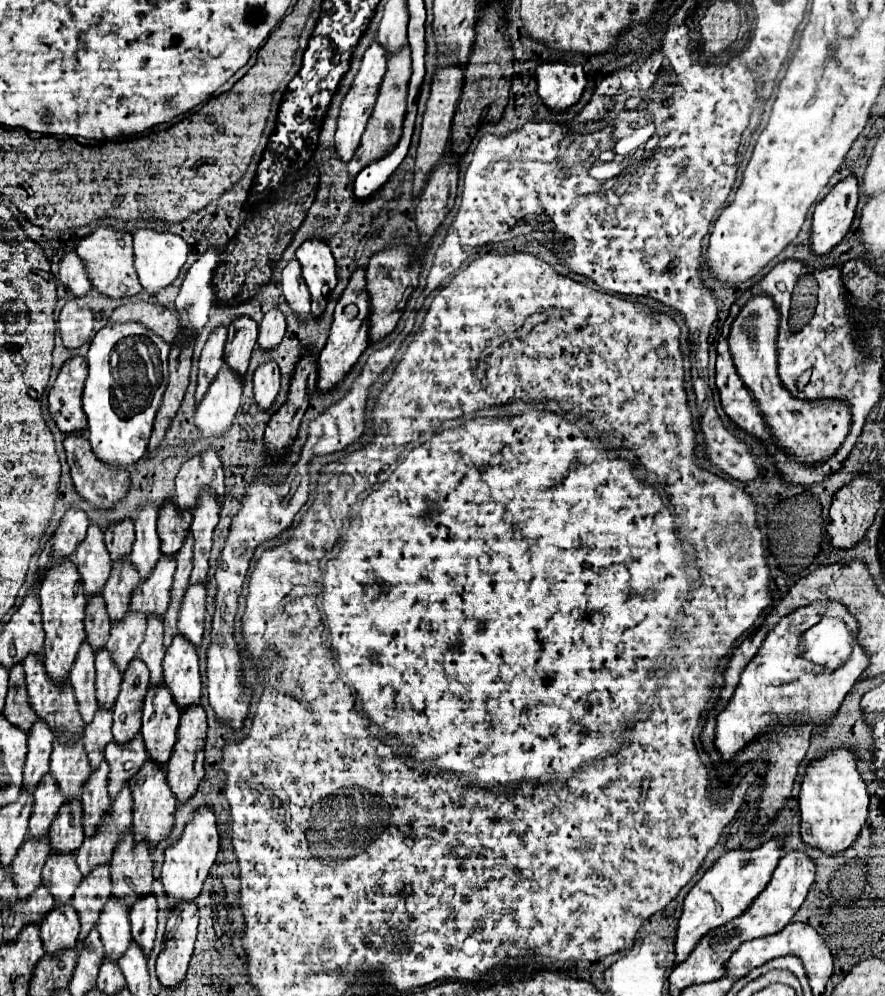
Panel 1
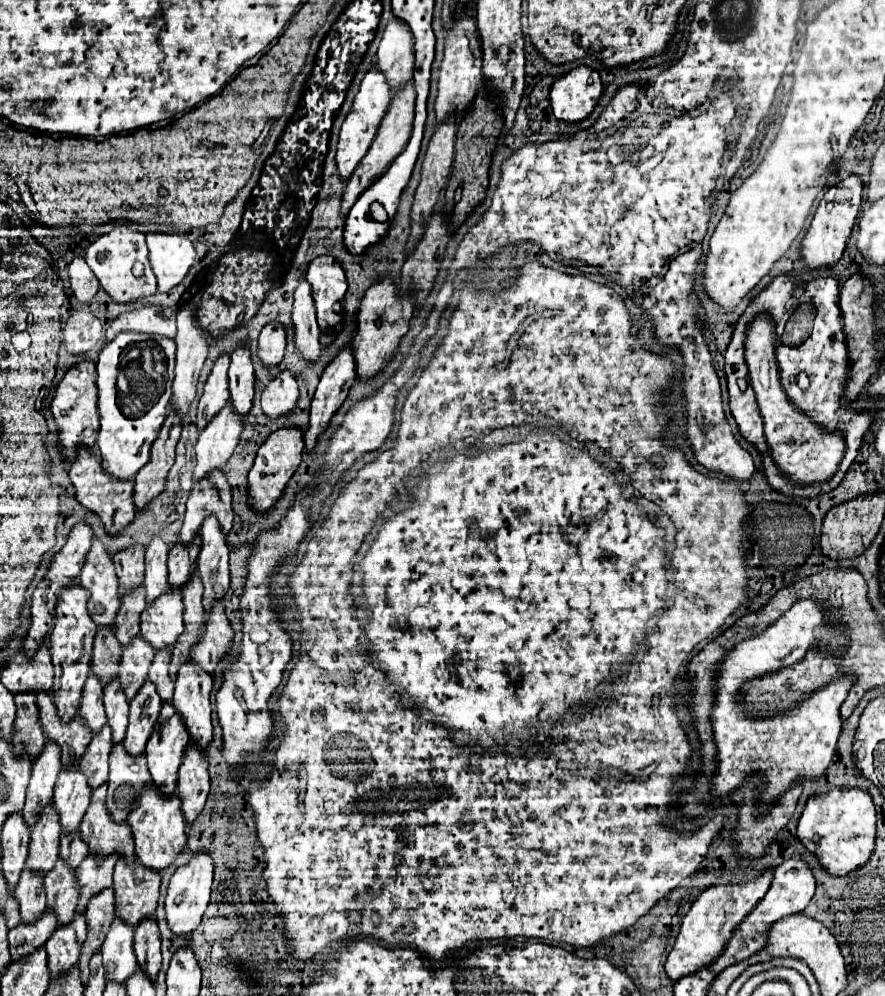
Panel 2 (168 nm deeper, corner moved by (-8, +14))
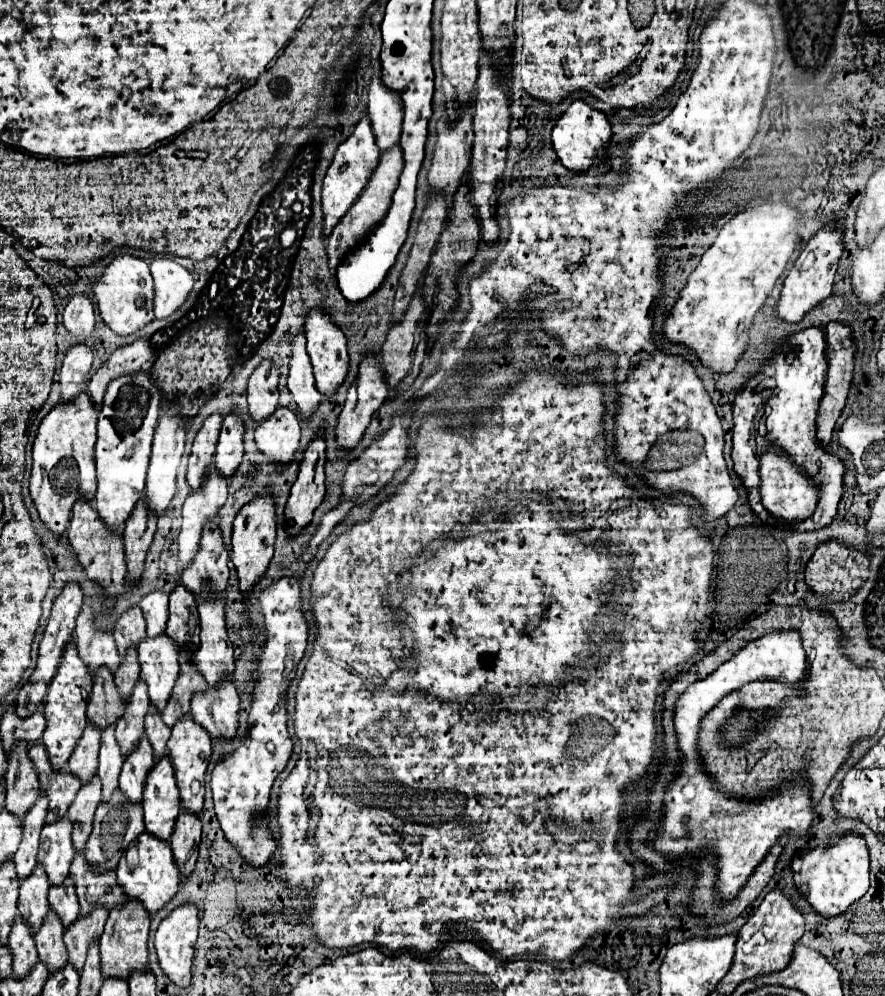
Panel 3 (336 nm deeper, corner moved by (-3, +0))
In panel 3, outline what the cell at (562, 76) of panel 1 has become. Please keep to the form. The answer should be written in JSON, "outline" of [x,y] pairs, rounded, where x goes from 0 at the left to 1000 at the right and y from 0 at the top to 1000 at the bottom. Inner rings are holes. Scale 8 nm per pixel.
{"outline":[[[649,100],[642,106],[642,110],[628,120],[628,124],[624,129],[624,145],[626,145],[626,151],[633,159],[633,163],[640,169],[653,171],[653,173],[667,169],[682,157],[682,151],[685,151],[689,139],[692,139],[692,131],[689,131],[685,116],[678,110],[667,108],[660,100]]]}

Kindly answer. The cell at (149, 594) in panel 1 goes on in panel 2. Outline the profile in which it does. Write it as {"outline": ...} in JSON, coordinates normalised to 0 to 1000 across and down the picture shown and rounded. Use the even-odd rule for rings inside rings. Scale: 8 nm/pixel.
{"outline":[[[189,592],[180,604],[166,608],[166,612],[159,616],[159,639],[173,649],[173,653],[195,653],[209,631],[207,612],[205,592]]]}

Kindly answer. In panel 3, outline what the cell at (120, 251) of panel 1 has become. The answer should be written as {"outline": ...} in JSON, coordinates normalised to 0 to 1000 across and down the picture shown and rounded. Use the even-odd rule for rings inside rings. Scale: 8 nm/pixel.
{"outline":[[[145,255],[127,259],[124,265],[118,269],[115,277],[108,279],[108,283],[104,285],[104,291],[106,291],[106,299],[111,303],[115,321],[136,337],[149,335],[149,333],[163,329],[167,323],[174,321],[172,277],[169,277],[165,261],[160,261],[160,259],[151,259]],[[156,297],[163,297],[163,307],[154,307]]]}

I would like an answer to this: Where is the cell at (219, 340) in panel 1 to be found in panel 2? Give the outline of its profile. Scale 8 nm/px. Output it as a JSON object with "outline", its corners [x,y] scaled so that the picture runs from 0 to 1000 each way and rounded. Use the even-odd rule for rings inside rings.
{"outline":[[[254,355],[241,365],[238,378],[232,386],[232,394],[225,402],[225,412],[223,412],[223,430],[225,430],[225,434],[252,412],[252,408],[259,402],[256,367],[259,367],[259,357],[254,357]]]}

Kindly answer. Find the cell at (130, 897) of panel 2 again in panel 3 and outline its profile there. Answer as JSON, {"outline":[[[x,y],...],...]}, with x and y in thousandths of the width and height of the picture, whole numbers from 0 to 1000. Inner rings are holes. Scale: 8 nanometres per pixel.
{"outline":[[[142,904],[138,910],[129,910],[122,918],[118,936],[113,938],[113,960],[115,960],[115,980],[145,982],[149,974],[163,974],[167,970],[167,934],[169,916],[158,904]]]}

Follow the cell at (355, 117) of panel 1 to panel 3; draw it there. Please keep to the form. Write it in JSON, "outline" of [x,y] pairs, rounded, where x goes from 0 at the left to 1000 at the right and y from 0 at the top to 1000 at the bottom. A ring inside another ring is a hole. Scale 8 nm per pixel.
{"outline":[[[411,114],[407,122],[400,127],[398,135],[382,147],[377,161],[368,173],[366,179],[366,189],[364,189],[364,211],[366,211],[366,235],[371,237],[375,229],[382,225],[382,221],[393,213],[393,209],[400,205],[405,195],[411,191],[416,177],[425,169],[429,159],[427,145],[423,145],[423,135],[418,129],[418,118]]]}

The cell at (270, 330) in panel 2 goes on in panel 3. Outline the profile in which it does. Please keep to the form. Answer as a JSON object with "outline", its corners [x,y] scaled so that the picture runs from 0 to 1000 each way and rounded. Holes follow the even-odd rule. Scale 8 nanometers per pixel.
{"outline":[[[296,361],[280,382],[280,410],[287,422],[303,420],[314,408],[314,367]]]}

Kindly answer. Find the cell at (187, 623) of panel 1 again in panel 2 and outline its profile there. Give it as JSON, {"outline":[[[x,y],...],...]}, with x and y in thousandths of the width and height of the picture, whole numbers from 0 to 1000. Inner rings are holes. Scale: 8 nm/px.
{"outline":[[[252,606],[243,608],[238,616],[232,616],[232,637],[225,643],[225,647],[218,649],[216,653],[216,663],[227,669],[234,677],[245,675],[245,667],[250,661],[261,653],[263,645],[263,631],[254,618]]]}

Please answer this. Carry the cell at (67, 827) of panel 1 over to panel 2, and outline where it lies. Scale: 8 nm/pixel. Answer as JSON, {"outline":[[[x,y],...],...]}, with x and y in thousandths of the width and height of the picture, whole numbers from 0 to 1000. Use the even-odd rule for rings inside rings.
{"outline":[[[89,835],[85,837],[71,837],[69,839],[69,849],[67,849],[67,861],[76,865],[78,871],[89,871],[89,867],[98,861],[101,853],[98,847],[92,843]]]}

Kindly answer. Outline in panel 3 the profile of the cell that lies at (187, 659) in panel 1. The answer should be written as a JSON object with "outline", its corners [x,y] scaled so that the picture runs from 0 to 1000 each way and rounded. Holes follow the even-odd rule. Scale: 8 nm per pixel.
{"outline":[[[212,717],[212,719],[206,719],[194,729],[190,753],[192,753],[192,759],[194,759],[197,777],[199,777],[199,785],[201,785],[201,791],[203,791],[206,813],[226,817],[228,805],[231,805],[231,775],[233,775],[233,769],[235,769],[235,763],[237,763],[237,757],[240,757],[240,743],[237,743],[235,735],[224,725],[219,725],[219,721]]]}

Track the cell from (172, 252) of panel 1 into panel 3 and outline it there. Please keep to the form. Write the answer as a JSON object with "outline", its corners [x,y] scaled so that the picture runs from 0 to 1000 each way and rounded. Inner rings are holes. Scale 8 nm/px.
{"outline":[[[169,259],[169,273],[174,279],[174,315],[176,319],[192,317],[206,307],[217,291],[217,275],[203,267],[197,259]]]}

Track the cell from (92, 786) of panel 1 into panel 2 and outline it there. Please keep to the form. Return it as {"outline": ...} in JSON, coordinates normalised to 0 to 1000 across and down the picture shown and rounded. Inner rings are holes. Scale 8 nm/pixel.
{"outline":[[[119,787],[112,789],[103,799],[103,809],[98,811],[98,817],[94,819],[94,825],[89,829],[92,843],[101,849],[103,857],[112,859],[125,859],[134,857],[144,865],[150,863],[150,845],[148,845],[148,833],[144,825],[134,829],[132,825],[123,825],[116,813],[116,801],[119,801]]]}

